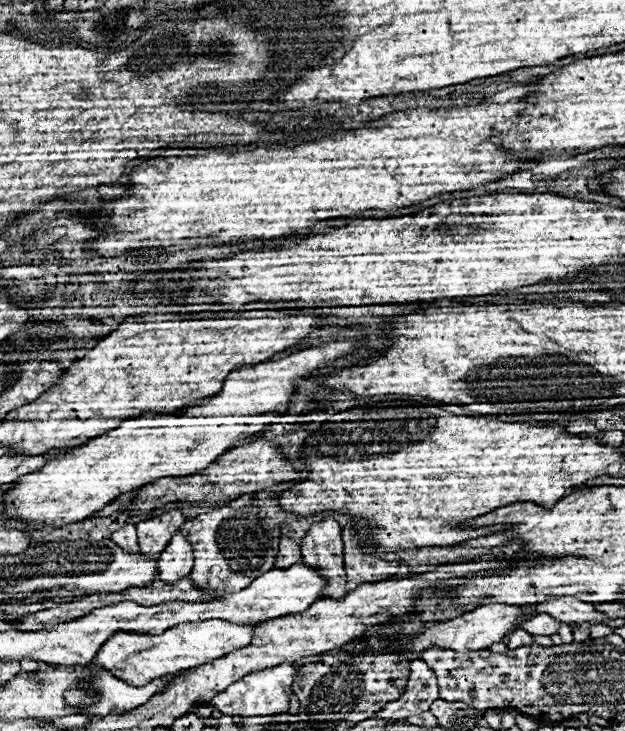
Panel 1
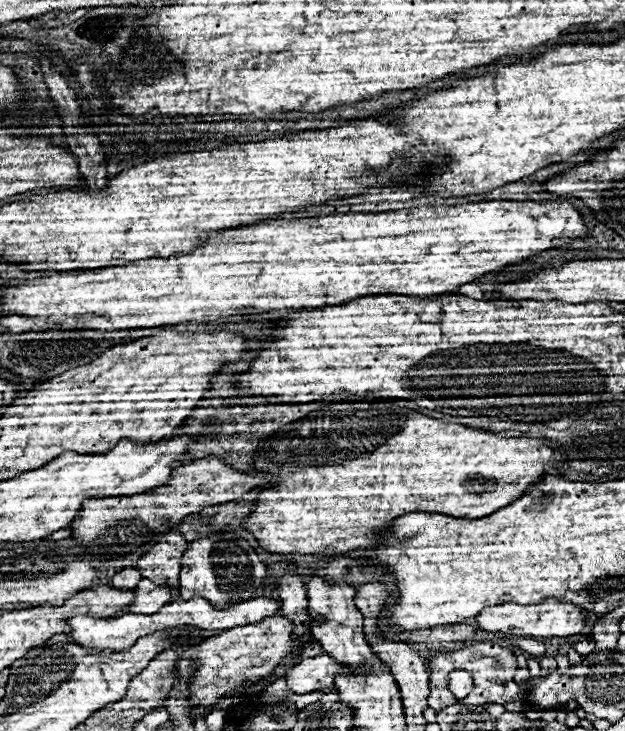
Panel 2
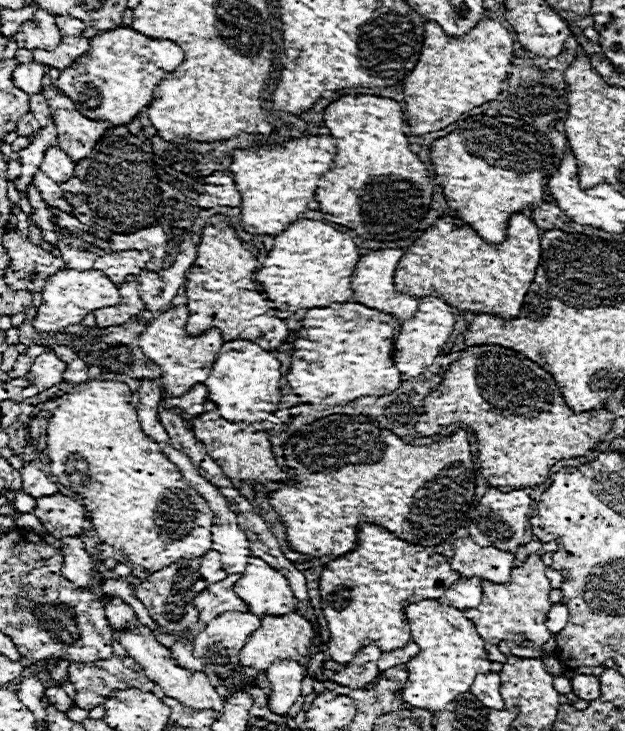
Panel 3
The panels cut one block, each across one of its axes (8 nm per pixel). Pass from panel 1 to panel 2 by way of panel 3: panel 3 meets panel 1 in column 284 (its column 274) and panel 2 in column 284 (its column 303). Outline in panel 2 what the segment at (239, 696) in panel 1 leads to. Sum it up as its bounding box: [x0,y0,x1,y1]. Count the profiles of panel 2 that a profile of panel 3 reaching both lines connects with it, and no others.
[272,654,346,694]

